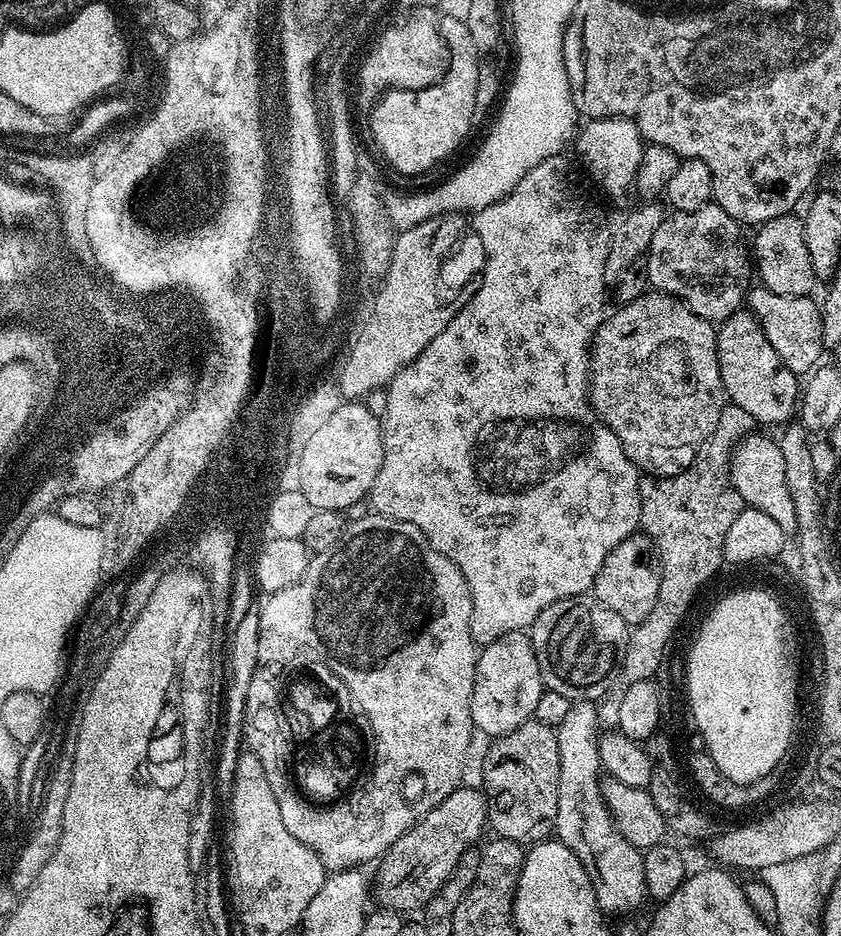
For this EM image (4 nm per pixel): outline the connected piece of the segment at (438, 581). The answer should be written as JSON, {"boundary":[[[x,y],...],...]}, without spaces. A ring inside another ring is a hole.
{"boundary":[[[371,515],[361,520],[351,521],[347,525],[346,535],[339,540],[329,552],[315,553],[308,561],[308,569],[306,574],[294,586],[290,586],[281,592],[273,592],[267,597],[268,600],[264,606],[259,609],[260,617],[260,633],[258,634],[258,660],[257,668],[254,670],[253,680],[250,682],[249,697],[246,698],[244,735],[243,743],[247,745],[251,751],[258,753],[258,762],[262,762],[262,770],[266,770],[266,782],[270,782],[270,790],[274,790],[274,798],[278,802],[278,814],[282,814],[282,823],[286,826],[286,830],[290,830],[290,834],[294,834],[294,838],[298,838],[298,842],[302,842],[306,846],[310,846],[310,850],[314,850],[314,854],[318,854],[318,858],[322,862],[322,866],[329,872],[343,872],[351,869],[353,866],[364,866],[360,864],[368,864],[379,861],[380,857],[388,851],[390,846],[394,846],[394,842],[398,842],[398,838],[402,838],[402,834],[406,834],[413,826],[416,825],[425,814],[434,806],[438,806],[438,802],[442,802],[455,788],[461,787],[464,776],[464,759],[468,756],[468,747],[472,744],[472,736],[474,737],[474,729],[472,727],[472,715],[470,714],[470,702],[472,701],[472,691],[474,690],[474,678],[476,677],[476,657],[478,655],[478,645],[476,639],[472,637],[470,630],[470,622],[472,621],[472,595],[470,594],[470,586],[466,582],[466,578],[462,578],[462,570],[458,570],[458,566],[454,566],[450,562],[450,558],[446,558],[442,554],[438,554],[438,550],[434,550],[434,546],[430,546],[426,542],[426,538],[422,534],[422,530],[418,530],[418,526],[410,526],[410,522],[398,522],[398,518],[386,518],[385,516]],[[319,732],[325,732],[328,736],[336,736],[336,740],[346,747],[352,748],[348,752],[348,772],[344,772],[340,776],[340,780],[344,784],[348,784],[352,780],[352,776],[364,776],[364,781],[353,790],[349,796],[341,798],[337,804],[332,804],[329,808],[319,808],[316,804],[311,804],[300,791],[308,792],[313,788],[314,791],[320,792],[324,788],[324,780],[328,780],[332,776],[332,772],[328,768],[320,765],[320,736]],[[380,740],[380,752],[364,752],[368,748],[368,744],[376,744]]]}

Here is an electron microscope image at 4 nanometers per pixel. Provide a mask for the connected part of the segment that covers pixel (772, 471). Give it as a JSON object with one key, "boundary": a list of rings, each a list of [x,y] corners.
{"boundary":[[[749,434],[736,445],[732,463],[728,469],[729,481],[734,490],[744,499],[745,505],[754,510],[762,510],[769,518],[774,518],[786,534],[796,531],[794,501],[786,486],[785,463],[782,450],[775,439],[768,436]]]}

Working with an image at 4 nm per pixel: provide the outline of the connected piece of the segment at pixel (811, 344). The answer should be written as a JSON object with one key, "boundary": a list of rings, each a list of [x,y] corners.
{"boundary":[[[763,286],[753,287],[747,297],[746,302],[749,311],[752,311],[762,326],[763,333],[770,341],[770,346],[774,347],[780,361],[797,376],[804,376],[811,373],[821,354],[824,354],[824,319],[823,311],[812,300],[813,297],[790,296],[774,294]]]}

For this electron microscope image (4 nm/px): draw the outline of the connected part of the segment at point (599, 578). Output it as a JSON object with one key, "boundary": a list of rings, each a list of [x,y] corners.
{"boundary":[[[643,534],[627,536],[602,562],[602,570],[598,570],[594,585],[595,599],[605,604],[614,614],[618,614],[630,626],[641,624],[654,610],[654,602],[660,589],[660,569],[655,563],[648,564],[648,555],[653,555],[651,540]]]}

